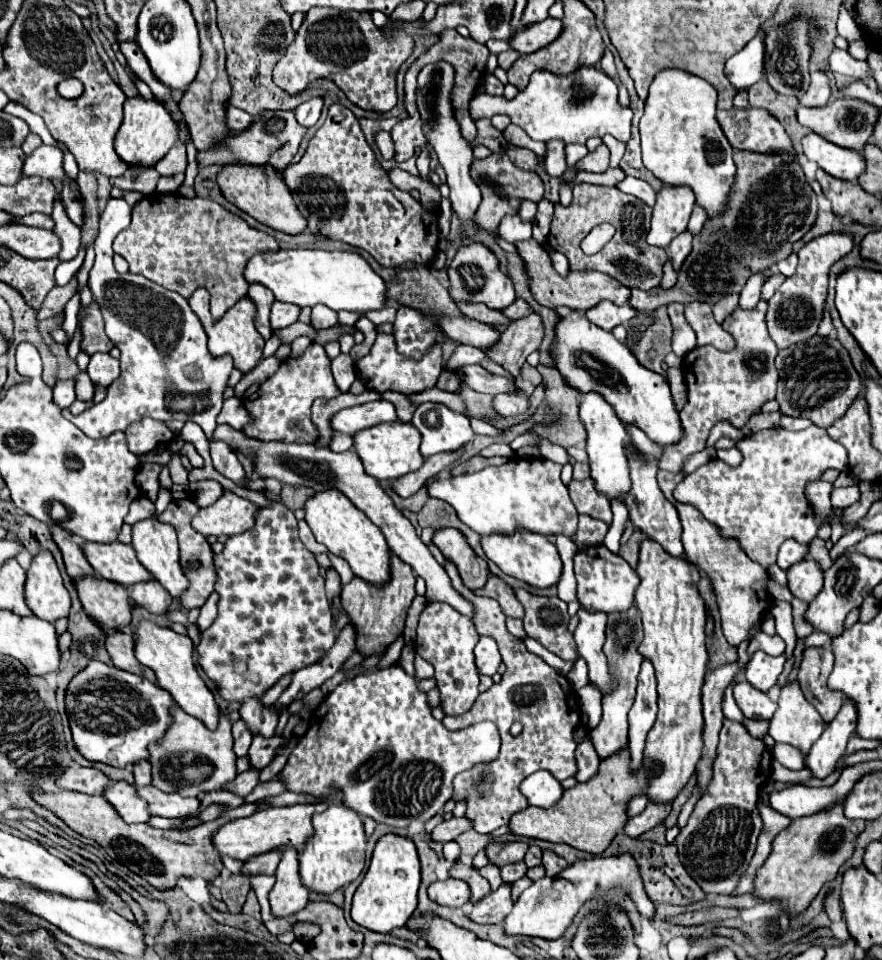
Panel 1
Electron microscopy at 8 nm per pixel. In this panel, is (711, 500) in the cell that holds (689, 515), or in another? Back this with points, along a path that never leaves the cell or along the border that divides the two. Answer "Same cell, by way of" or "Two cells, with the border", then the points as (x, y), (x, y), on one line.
Two cells, with the border (676, 501), (681, 501), (681, 504), (694, 505), (694, 507), (697, 507), (700, 510), (701, 516), (704, 516), (705, 520), (711, 521), (713, 523)

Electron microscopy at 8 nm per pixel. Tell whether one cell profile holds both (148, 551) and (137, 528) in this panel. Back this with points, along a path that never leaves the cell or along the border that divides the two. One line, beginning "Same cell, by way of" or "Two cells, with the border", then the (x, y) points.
Same cell, by way of (146, 550)

